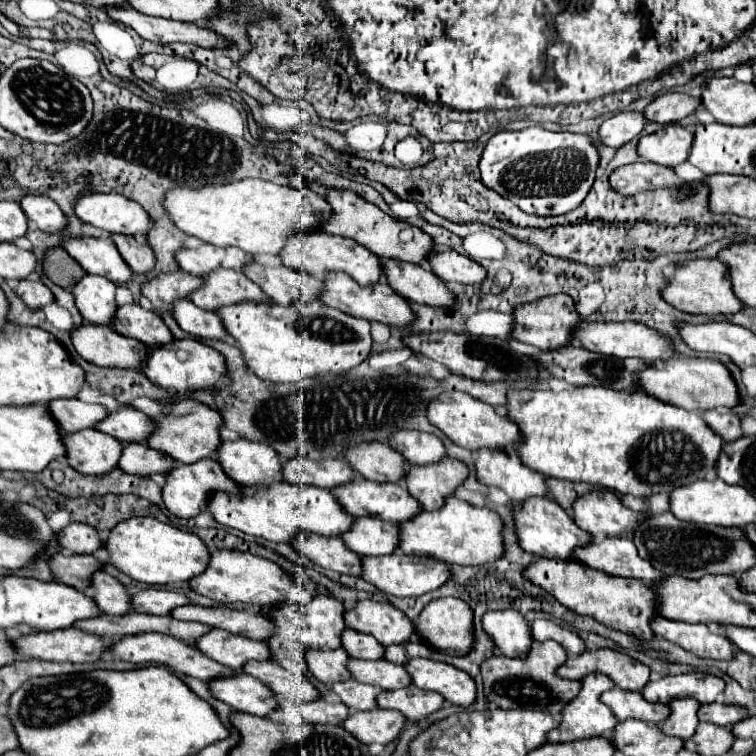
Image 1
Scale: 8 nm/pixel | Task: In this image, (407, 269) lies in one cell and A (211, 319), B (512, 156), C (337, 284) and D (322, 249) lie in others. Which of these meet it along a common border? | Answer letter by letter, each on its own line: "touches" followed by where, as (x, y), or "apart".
A: apart
B: apart
C: touches (396, 291)
D: touches (384, 270)

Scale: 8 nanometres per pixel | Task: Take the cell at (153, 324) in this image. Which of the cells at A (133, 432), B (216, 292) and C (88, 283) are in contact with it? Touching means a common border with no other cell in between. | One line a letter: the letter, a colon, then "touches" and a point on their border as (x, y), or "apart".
A: apart
B: apart
C: touches (115, 316)

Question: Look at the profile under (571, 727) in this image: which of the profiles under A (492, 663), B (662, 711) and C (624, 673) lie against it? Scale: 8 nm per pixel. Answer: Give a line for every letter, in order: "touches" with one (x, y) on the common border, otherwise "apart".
A: touches (570, 700)
B: touches (607, 704)
C: touches (602, 674)

